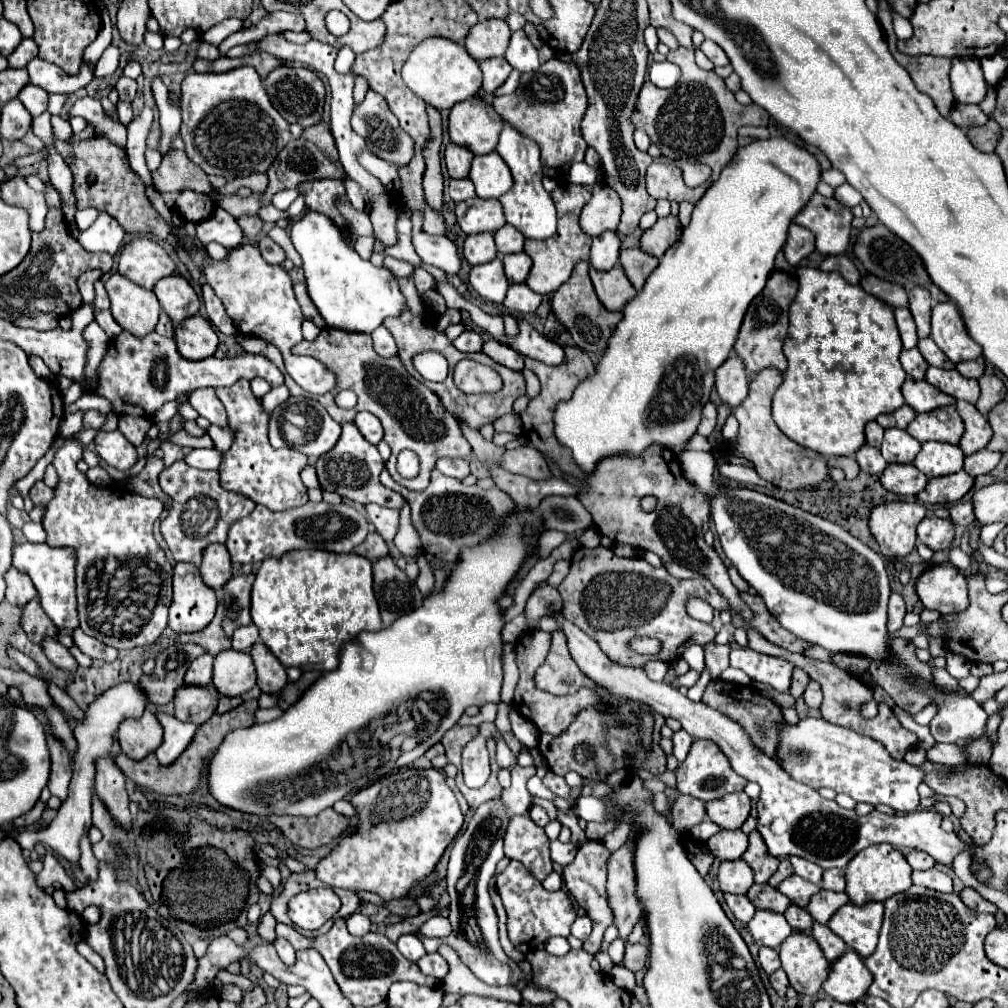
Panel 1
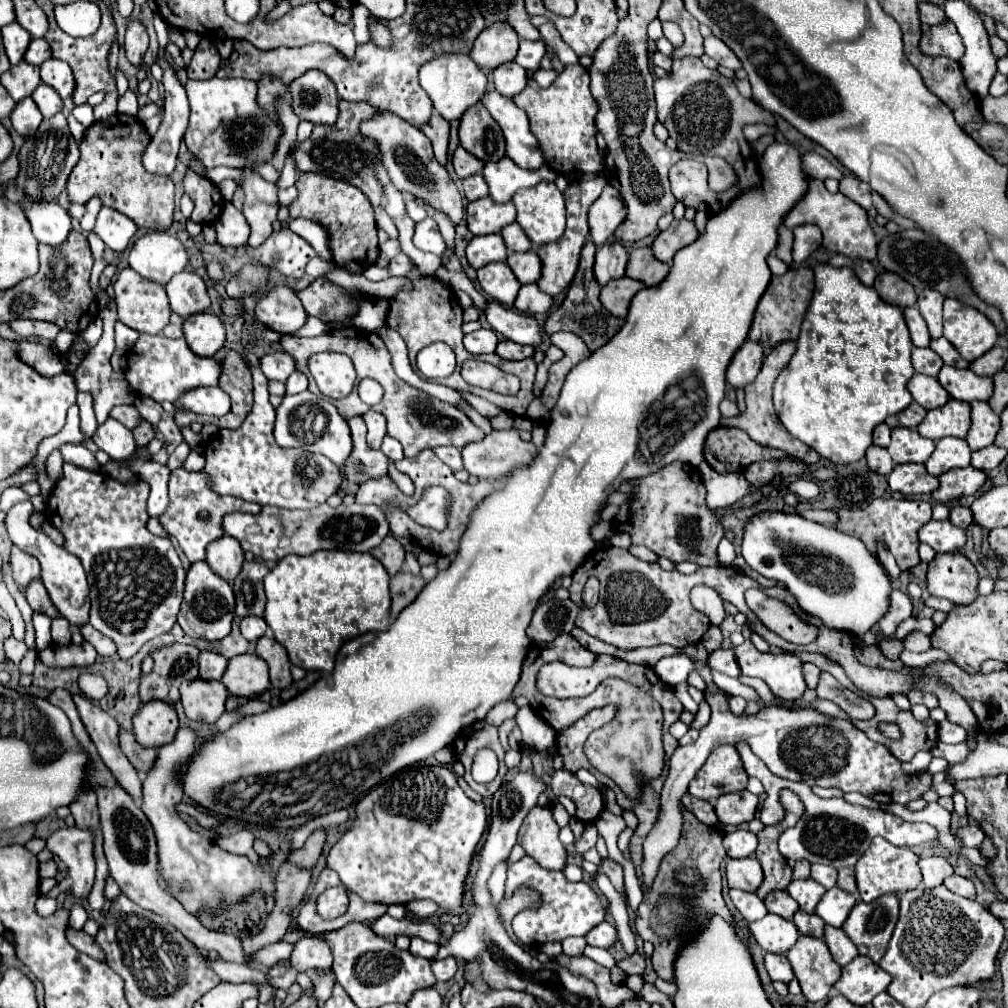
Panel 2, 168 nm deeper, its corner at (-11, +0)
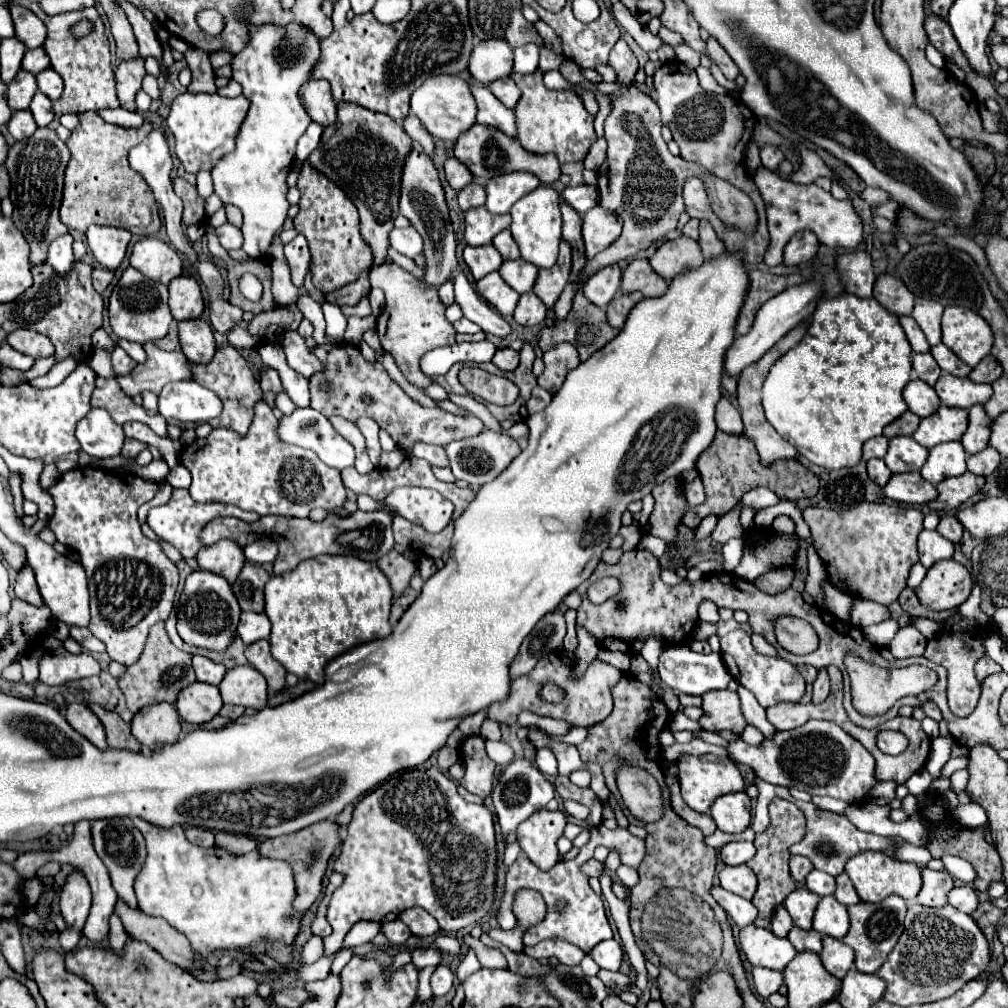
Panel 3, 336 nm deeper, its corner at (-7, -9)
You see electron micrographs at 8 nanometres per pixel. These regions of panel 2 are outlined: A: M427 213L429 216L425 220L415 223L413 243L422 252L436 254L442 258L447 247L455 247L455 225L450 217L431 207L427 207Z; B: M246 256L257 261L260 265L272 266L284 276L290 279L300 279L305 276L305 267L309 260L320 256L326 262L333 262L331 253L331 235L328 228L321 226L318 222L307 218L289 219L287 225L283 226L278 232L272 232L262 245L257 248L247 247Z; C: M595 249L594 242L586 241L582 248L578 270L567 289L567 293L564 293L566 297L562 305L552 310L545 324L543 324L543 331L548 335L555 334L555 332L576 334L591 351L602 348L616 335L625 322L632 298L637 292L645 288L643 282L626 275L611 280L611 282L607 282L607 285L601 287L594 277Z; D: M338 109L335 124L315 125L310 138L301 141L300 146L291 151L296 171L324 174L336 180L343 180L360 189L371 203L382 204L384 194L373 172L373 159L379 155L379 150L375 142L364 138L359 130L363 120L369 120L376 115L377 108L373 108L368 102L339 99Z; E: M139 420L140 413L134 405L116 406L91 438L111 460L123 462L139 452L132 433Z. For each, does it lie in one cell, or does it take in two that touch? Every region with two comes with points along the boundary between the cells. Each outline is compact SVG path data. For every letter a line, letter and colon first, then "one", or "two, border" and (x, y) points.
A: two, border (430, 214), (439, 230), (447, 246)
B: two, border (287, 224), (302, 238), (317, 255)
C: two, border (601, 287), (598, 296), (603, 307), (609, 313), (624, 319)
D: one
E: two, border (109, 417), (115, 418), (131, 429)

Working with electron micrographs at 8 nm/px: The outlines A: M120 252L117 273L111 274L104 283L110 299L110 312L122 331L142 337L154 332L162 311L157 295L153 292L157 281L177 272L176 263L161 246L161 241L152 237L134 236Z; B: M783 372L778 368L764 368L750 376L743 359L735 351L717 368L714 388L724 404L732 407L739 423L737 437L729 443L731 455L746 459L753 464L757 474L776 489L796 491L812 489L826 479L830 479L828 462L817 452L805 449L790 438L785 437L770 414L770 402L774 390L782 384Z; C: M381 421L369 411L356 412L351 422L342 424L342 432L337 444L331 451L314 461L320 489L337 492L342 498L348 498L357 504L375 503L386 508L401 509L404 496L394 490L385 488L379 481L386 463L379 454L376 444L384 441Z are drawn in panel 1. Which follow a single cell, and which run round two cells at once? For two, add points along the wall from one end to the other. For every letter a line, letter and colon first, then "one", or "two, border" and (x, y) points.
A: two, border (117, 272), (142, 287), (152, 290)
B: two, border (751, 376), (748, 381), (745, 397), (733, 410)
C: two, border (353, 421), (361, 435), (375, 445)

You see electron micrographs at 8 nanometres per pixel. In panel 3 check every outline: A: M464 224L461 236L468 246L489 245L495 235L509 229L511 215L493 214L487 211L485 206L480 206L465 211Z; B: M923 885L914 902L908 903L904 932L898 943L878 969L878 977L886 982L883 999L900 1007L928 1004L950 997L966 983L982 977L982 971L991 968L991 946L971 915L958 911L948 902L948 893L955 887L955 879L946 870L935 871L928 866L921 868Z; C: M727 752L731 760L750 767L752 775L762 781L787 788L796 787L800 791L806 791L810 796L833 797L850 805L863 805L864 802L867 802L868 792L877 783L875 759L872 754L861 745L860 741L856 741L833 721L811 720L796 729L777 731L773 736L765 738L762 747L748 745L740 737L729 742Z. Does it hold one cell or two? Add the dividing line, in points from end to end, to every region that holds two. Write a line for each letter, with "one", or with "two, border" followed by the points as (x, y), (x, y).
A: one
B: two, border (913, 902), (934, 907), (949, 904)
C: one

